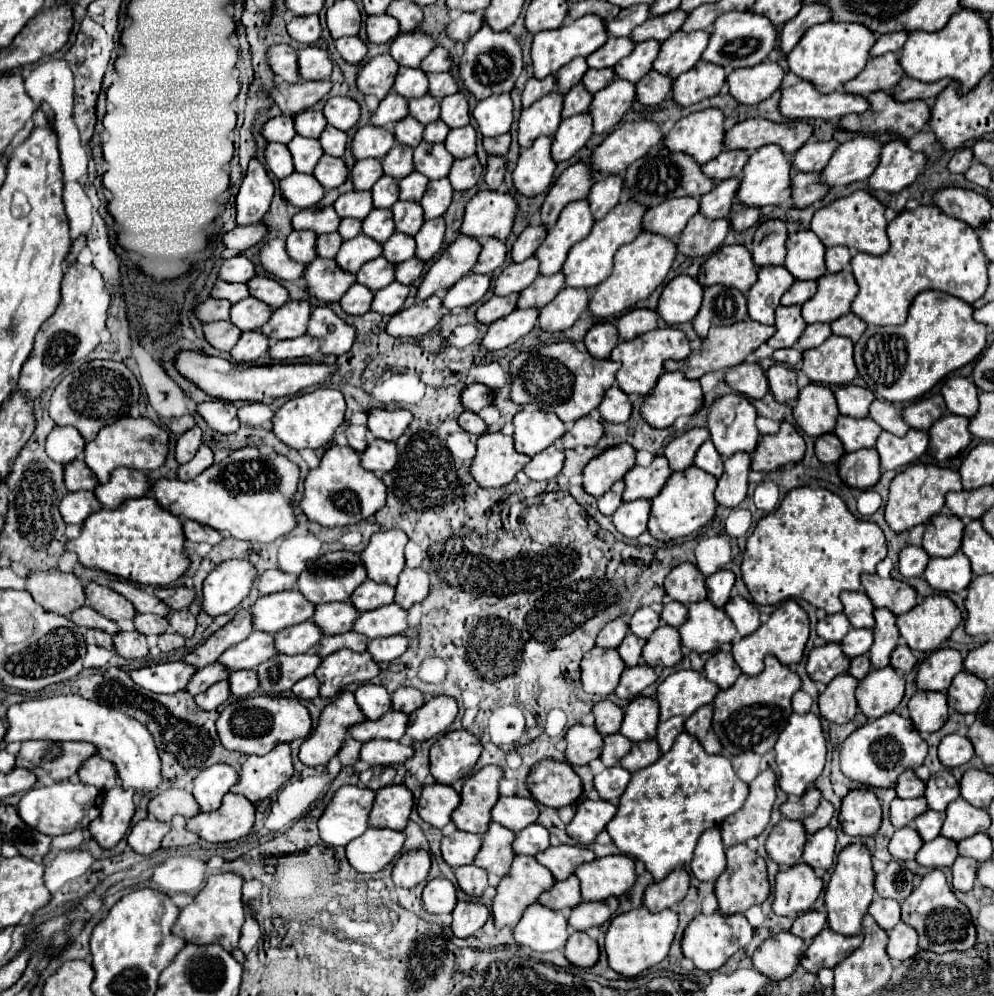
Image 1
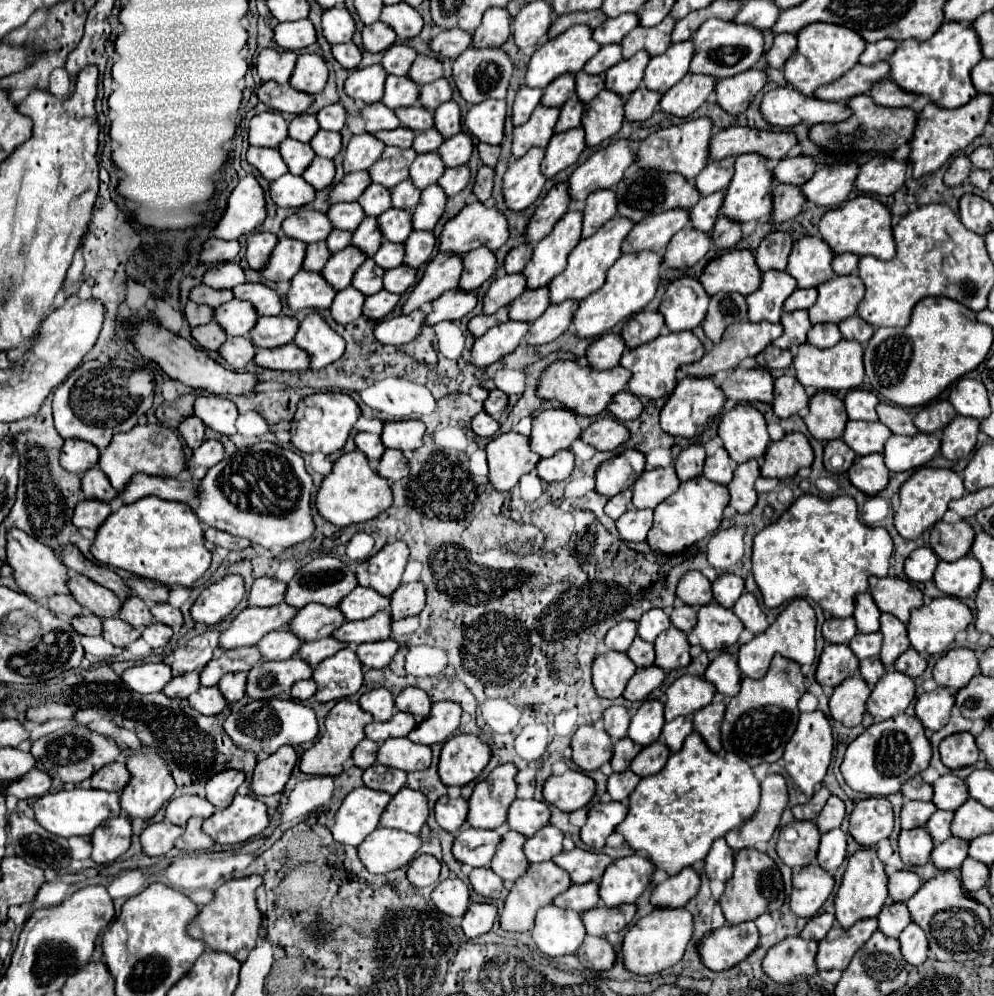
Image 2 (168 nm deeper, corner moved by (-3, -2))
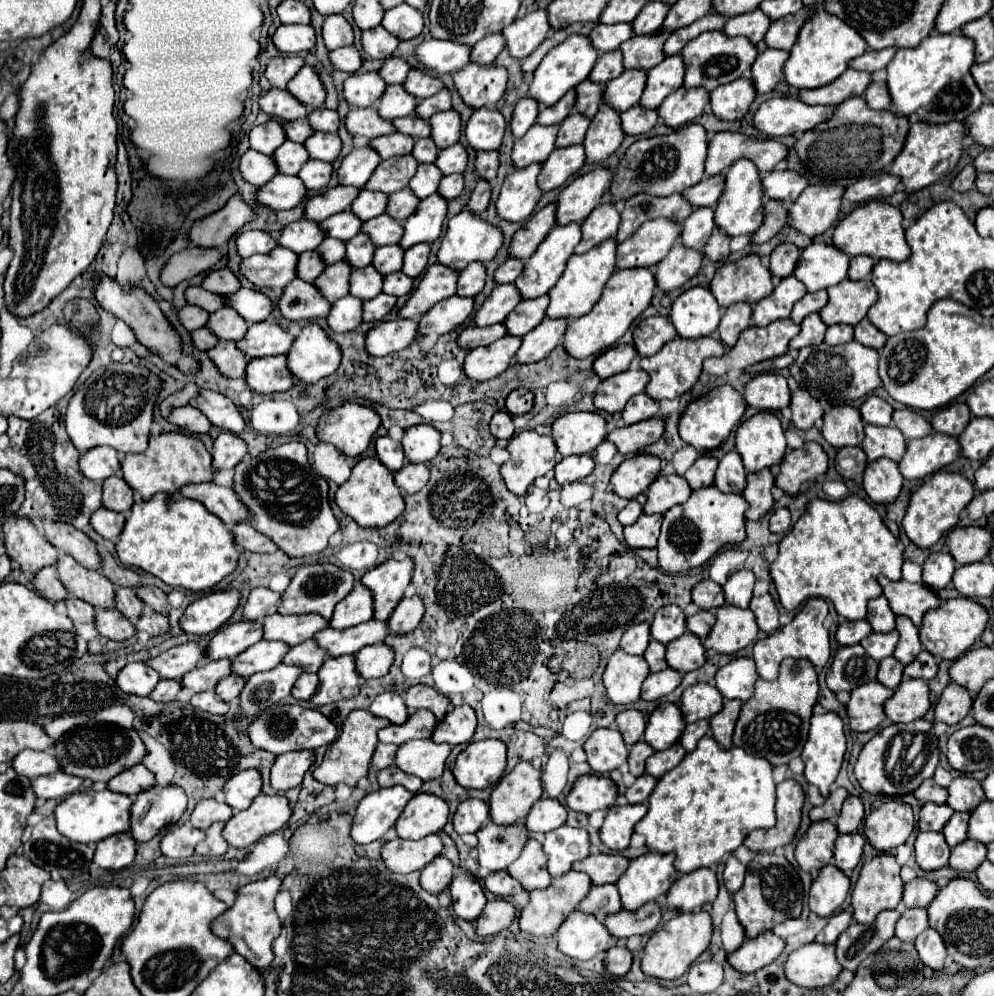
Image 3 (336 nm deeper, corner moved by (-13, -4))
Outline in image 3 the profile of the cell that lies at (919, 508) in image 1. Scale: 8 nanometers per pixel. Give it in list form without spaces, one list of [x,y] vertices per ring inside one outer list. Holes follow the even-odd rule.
[[[935,472],[921,484],[919,490],[911,494],[911,502],[907,506],[905,518],[903,518],[903,530],[909,536],[909,540],[919,548],[931,548],[943,534],[953,530],[959,522],[961,510],[973,500],[973,484],[955,472]]]

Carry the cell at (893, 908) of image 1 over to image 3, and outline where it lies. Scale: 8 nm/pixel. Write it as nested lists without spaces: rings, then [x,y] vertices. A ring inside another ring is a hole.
[[[905,908],[895,926],[895,936],[905,942],[913,942],[923,930],[929,928],[929,916],[923,908]]]

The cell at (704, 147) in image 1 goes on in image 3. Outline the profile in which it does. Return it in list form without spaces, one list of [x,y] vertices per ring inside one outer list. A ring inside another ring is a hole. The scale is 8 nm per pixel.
[[[687,124],[683,128],[673,130],[667,136],[641,138],[633,142],[619,166],[613,172],[613,184],[609,186],[611,202],[629,200],[635,194],[651,194],[651,196],[671,196],[675,192],[683,192],[685,188],[695,186],[705,176],[705,156],[707,156],[707,132],[701,124]]]

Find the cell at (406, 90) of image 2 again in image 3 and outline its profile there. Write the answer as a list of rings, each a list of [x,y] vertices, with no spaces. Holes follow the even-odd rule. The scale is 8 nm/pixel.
[[[395,84],[395,86],[387,86],[383,96],[379,98],[379,116],[383,120],[395,120],[395,118],[403,118],[403,116],[409,116],[415,112],[415,106],[417,106],[419,100],[415,100],[415,96],[407,94],[403,90],[403,86]]]

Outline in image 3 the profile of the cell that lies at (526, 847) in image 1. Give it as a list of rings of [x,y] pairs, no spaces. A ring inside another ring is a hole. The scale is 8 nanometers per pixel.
[[[565,824],[547,832],[543,850],[549,856],[549,874],[555,878],[569,872],[573,862],[589,856],[589,846],[589,834],[583,828],[571,828]]]

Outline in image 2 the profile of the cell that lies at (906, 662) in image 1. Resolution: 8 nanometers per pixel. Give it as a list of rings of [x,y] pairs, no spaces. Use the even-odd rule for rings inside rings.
[[[907,648],[895,662],[895,670],[903,672],[903,674],[907,674],[911,678],[921,676],[925,672],[925,668],[927,668],[925,658],[921,654],[917,654],[917,650],[913,650],[913,648]]]

